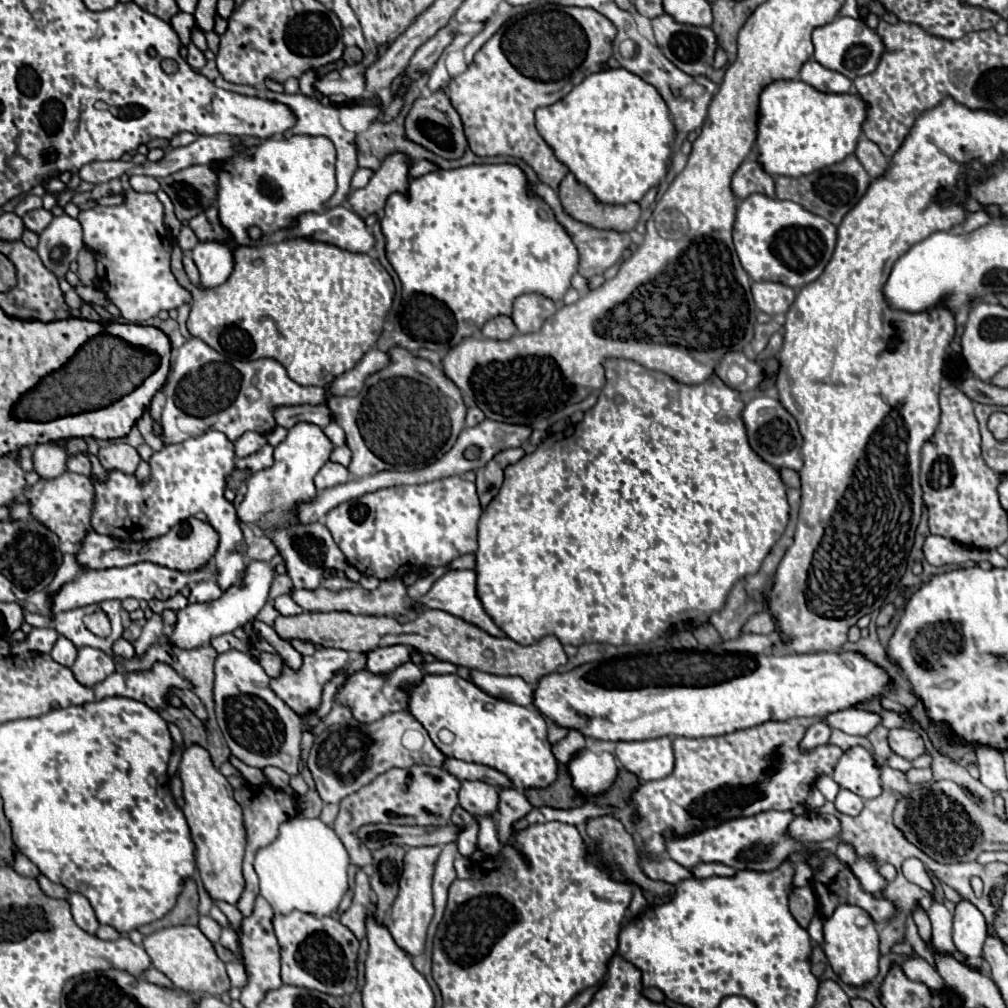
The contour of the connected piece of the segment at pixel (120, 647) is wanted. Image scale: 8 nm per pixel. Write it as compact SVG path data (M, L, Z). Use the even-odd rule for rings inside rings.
M124 638L116 640L114 646L112 646L112 650L114 650L114 654L120 656L120 658L132 658L132 656L134 656L134 646L132 646L128 640L124 640Z

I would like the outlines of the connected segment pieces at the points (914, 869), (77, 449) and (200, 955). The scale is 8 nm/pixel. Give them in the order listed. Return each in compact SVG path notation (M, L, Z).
M918 858L906 860L904 866L902 866L902 872L904 872L904 876L906 876L910 882L922 886L922 888L928 890L928 892L934 892L934 884L932 884L932 880L930 880L926 868L922 866L922 862L920 862Z
M70 438L66 440L64 444L68 456L74 456L74 454L80 454L80 452L86 452L86 440L84 438Z
M170 926L162 928L142 942L146 954L150 956L152 964L170 978L174 988L184 992L208 992L208 994L222 994L230 988L230 978L226 974L224 962L216 956L212 942L200 932L198 926Z

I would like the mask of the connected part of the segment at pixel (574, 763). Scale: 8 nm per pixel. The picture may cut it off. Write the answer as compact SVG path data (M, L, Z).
M582 750L576 754L568 764L572 786L586 794L586 796L598 796L606 792L618 774L616 758L608 752L590 752Z

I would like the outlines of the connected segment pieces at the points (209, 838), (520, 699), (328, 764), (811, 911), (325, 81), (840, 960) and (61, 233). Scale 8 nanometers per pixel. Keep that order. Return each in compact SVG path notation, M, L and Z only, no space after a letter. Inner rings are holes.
M190 746L184 750L180 762L180 778L184 784L186 798L184 814L196 844L196 864L204 888L212 900L236 906L246 886L242 876L246 828L242 822L242 810L238 810L238 802L234 802L232 786L212 766L210 756L200 746Z
M470 670L470 682L474 682L480 690L490 694L492 698L508 700L518 706L532 706L534 688L522 682L522 678L492 676L492 674L482 674L480 670Z
M392 712L386 714L384 718L370 722L370 724L360 724L358 720L350 720L344 724L332 724L328 726L314 742L308 758L308 768L314 776L316 790L324 802L330 804L340 804L342 798L358 792L362 786L370 784L376 776L388 772L390 768L406 768L414 764L428 764L428 766L442 766L444 754L434 746L430 740L428 732L424 726L408 712ZM414 728L424 734L424 746L416 752L406 750L402 746L402 734Z
M794 888L790 892L790 912L802 928L808 928L810 920L816 916L816 898L812 888Z
M356 62L352 66L344 66L340 70L328 72L324 78L316 80L316 90L320 90L324 96L344 94L348 100L360 100L366 90L364 70L366 64Z
M838 906L832 918L824 920L824 954L832 970L840 976L840 980L848 986L864 986L872 982L878 974L878 960L880 960L880 942L876 924L872 918L858 906Z
M66 214L56 216L50 226L40 234L40 244L36 252L42 264L58 278L64 292L72 288L66 280L66 272L70 270L70 264L76 260L82 248L82 226L76 218L70 218Z

